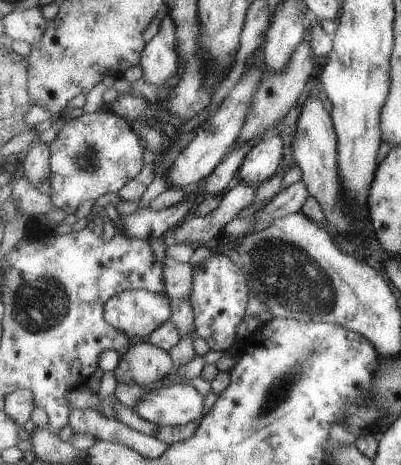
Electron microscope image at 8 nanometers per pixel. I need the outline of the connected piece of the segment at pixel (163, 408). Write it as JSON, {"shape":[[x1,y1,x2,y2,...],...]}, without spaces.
{"shape":[[176,383,142,396,134,411,162,428,190,424,204,417,204,395,185,383]]}

